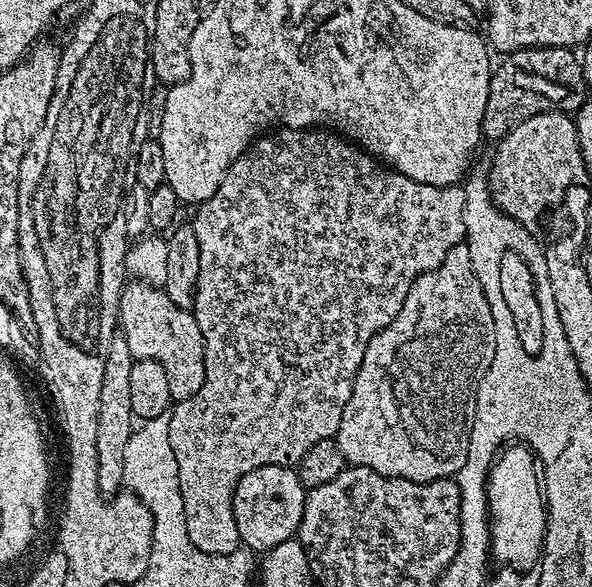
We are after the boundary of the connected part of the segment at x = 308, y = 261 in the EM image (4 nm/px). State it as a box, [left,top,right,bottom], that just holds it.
[168,127,465,557]

